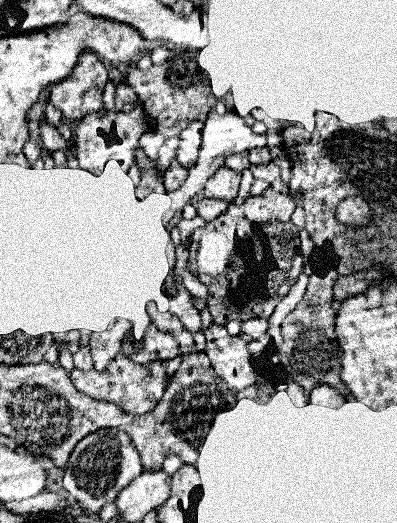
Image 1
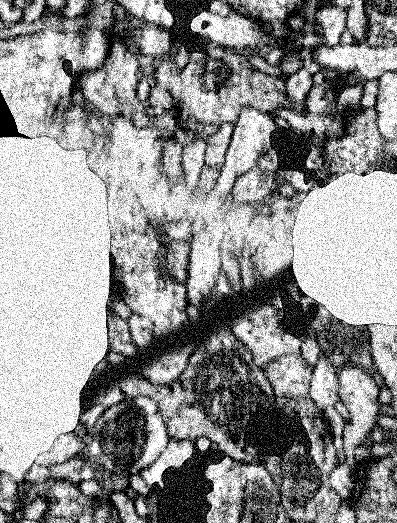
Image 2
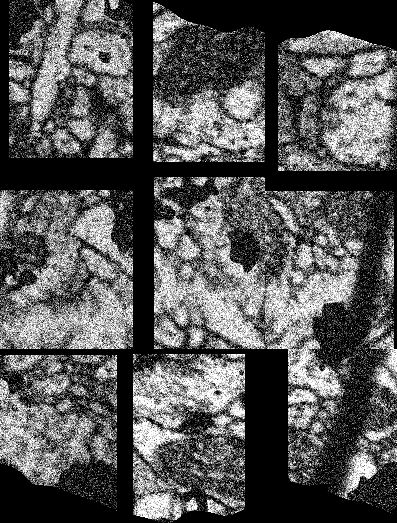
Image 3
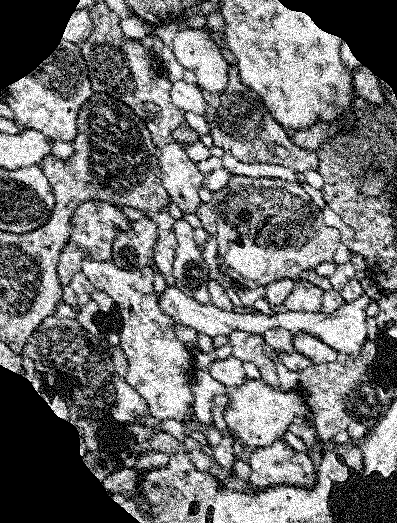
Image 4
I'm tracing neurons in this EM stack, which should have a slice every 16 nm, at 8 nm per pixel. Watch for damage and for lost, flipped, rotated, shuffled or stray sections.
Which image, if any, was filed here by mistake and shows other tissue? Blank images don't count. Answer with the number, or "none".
none

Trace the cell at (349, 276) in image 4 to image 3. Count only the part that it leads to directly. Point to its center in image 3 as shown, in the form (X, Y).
(173, 181)

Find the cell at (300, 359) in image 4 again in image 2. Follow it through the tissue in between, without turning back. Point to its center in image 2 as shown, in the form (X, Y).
(193, 158)

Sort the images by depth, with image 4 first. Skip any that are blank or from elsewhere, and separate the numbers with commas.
4, 1, 3, 2

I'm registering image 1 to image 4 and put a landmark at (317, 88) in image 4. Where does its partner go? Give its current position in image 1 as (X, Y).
(387, 316)

